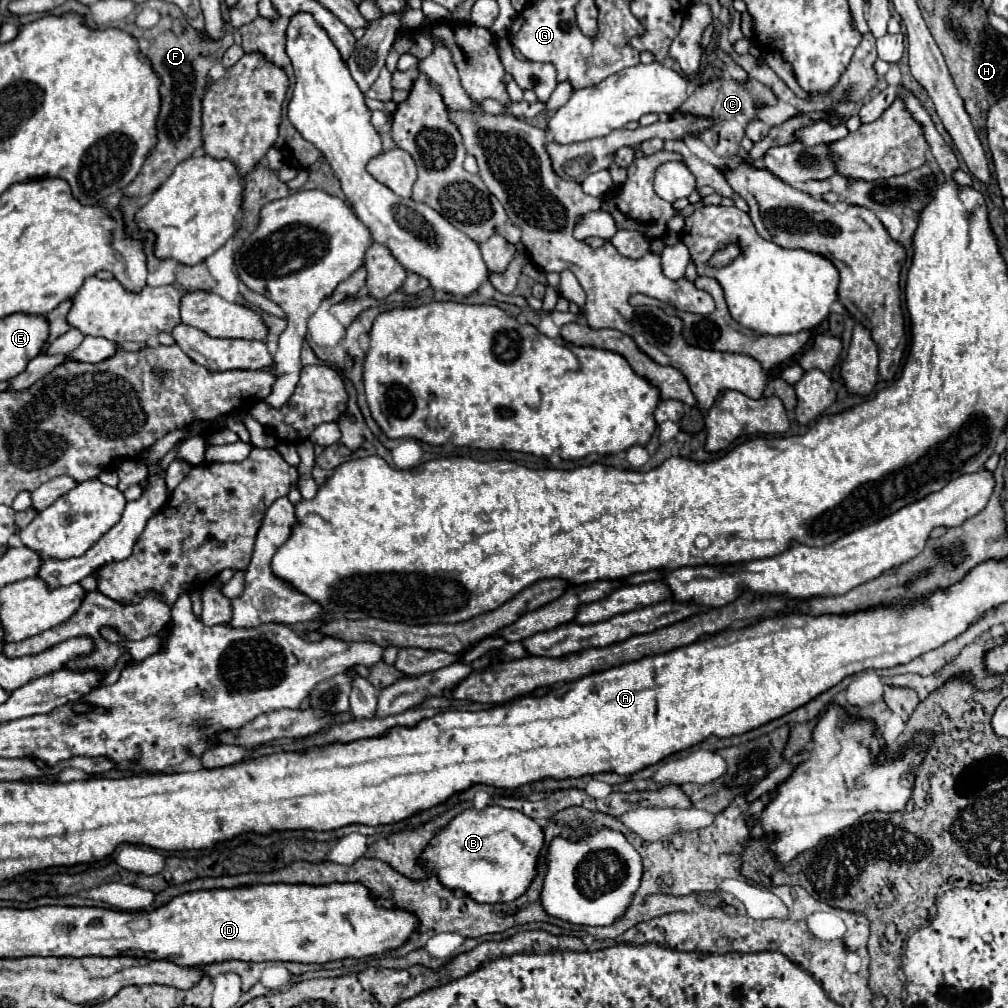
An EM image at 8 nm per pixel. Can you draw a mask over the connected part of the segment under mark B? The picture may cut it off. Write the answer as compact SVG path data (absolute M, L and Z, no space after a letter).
M487 806L483 810L469 808L469 810L461 812L461 814L457 814L431 840L431 846L421 854L421 860L429 868L437 868L439 870L437 876L439 876L439 882L443 886L447 886L451 890L461 888L471 898L475 898L477 902L489 902L489 904L513 902L515 898L525 894L529 884L535 880L537 862L539 862L539 854L541 854L543 842L545 842L543 828L537 826L537 822L533 818L521 814L519 810L511 810L511 808L503 808L503 806Z

